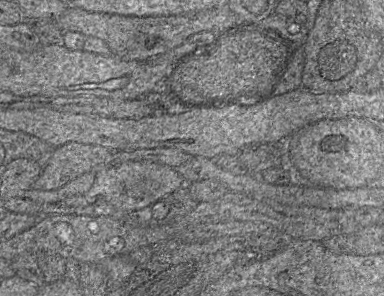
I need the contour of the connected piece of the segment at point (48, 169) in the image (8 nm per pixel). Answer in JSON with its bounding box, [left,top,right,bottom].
[32,142,112,191]

